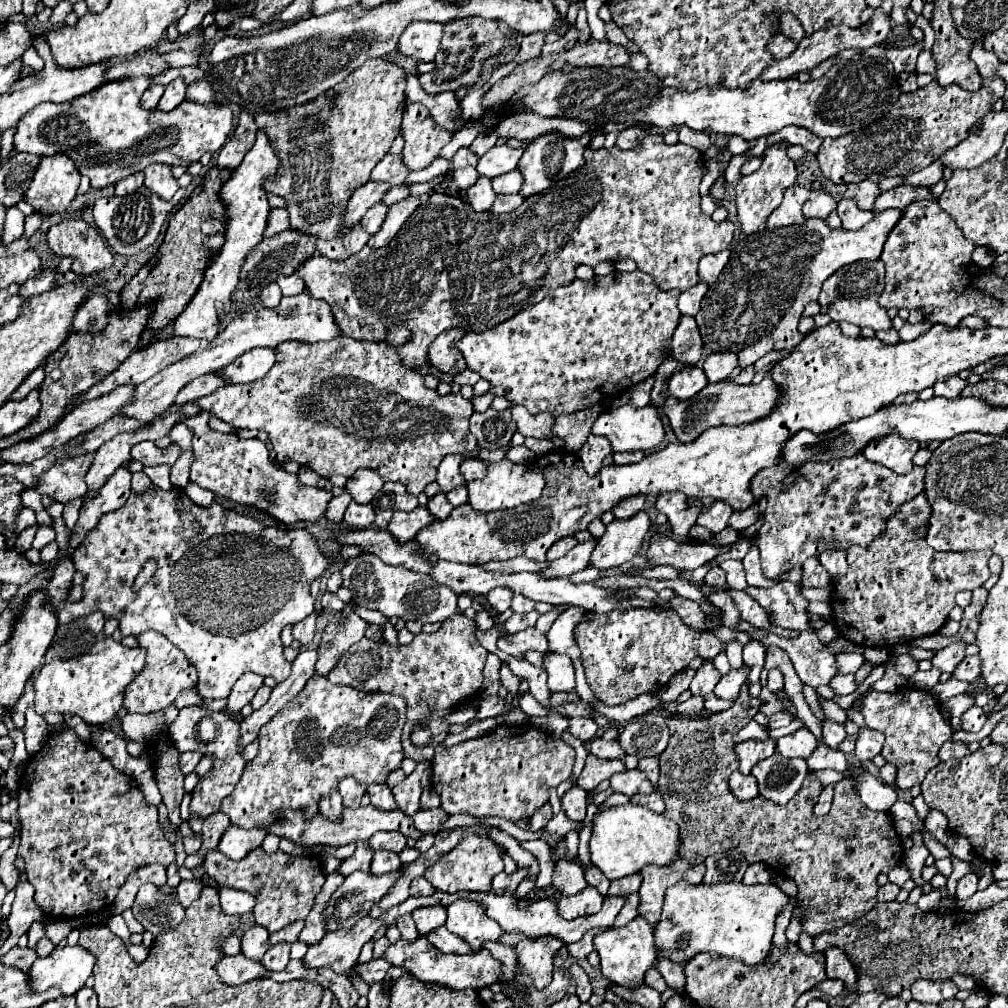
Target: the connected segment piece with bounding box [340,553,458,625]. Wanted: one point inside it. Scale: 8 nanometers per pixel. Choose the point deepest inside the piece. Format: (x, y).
(398, 591)

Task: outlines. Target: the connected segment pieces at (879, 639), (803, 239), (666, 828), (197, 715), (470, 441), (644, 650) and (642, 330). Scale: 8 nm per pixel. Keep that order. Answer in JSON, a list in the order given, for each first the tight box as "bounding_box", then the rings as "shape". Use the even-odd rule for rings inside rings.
[{"bounding_box":[832,495,992,647],"shape":[[[916,495],[912,501],[906,501],[900,511],[886,525],[886,533],[874,539],[870,547],[852,547],[848,551],[848,573],[846,577],[834,583],[836,599],[832,593],[832,617],[838,627],[838,633],[854,645],[860,647],[894,647],[898,643],[908,643],[920,635],[934,635],[942,629],[948,619],[950,609],[954,607],[954,595],[958,591],[976,589],[988,577],[986,567],[992,551],[976,553],[938,553],[924,541],[926,523],[930,517],[930,505],[924,495]]]},{"bounding_box":[696,211,902,353],"shape":[[[902,211],[876,213],[860,231],[830,229],[822,219],[808,219],[804,225],[762,229],[740,239],[696,315],[704,349],[708,353],[738,353],[764,337],[772,337],[774,349],[792,351],[804,339],[798,331],[802,311],[810,301],[818,299],[822,283],[848,263],[878,259],[886,235],[900,215]]]},{"bounding_box":[590,803,680,881],"shape":[[[632,803],[604,809],[596,815],[590,837],[592,863],[612,881],[638,873],[644,865],[672,865],[680,857],[680,831],[678,825],[646,807]]]},{"bounding_box":[170,707,244,817],"shape":[[[184,707],[180,709],[176,721],[170,723],[170,739],[172,745],[178,751],[200,751],[202,755],[214,757],[214,767],[204,777],[200,777],[200,783],[192,791],[192,803],[190,803],[190,815],[208,817],[216,811],[220,811],[220,803],[224,797],[228,797],[234,791],[236,781],[240,779],[244,771],[244,755],[240,751],[240,725],[228,717],[224,717],[218,711],[210,711],[204,707]]]},{"bounding_box":[212,337,476,495],"shape":[[[338,337],[338,339],[330,339],[326,343],[302,343],[302,341],[282,343],[282,347],[278,347],[278,353],[276,353],[276,363],[266,373],[266,377],[256,379],[254,383],[226,385],[226,387],[222,387],[222,391],[214,393],[212,401],[214,401],[212,413],[218,419],[226,421],[228,425],[232,425],[236,429],[266,431],[272,445],[274,445],[274,453],[276,453],[278,461],[282,461],[282,463],[296,461],[302,467],[310,467],[312,471],[316,471],[324,479],[330,479],[332,475],[350,477],[350,475],[354,475],[356,469],[368,467],[368,469],[374,469],[384,481],[400,481],[408,493],[418,495],[418,493],[422,493],[422,489],[428,483],[432,483],[436,479],[436,469],[438,469],[438,463],[444,459],[444,455],[460,453],[464,457],[472,457],[476,453],[476,439],[474,439],[474,435],[470,435],[470,429],[468,429],[468,419],[474,413],[472,403],[468,399],[464,399],[460,393],[438,395],[434,389],[424,387],[424,377],[418,371],[408,371],[406,367],[402,367],[398,363],[398,353],[388,343],[368,343],[368,341],[358,341],[352,337]]]},{"bounding_box":[576,607,728,705],"shape":[[[652,607],[652,609],[614,609],[606,615],[594,615],[592,621],[576,627],[576,643],[580,647],[580,659],[586,669],[586,681],[596,699],[606,705],[620,705],[630,699],[636,699],[644,693],[660,691],[674,673],[688,667],[688,663],[700,655],[704,659],[714,659],[728,643],[720,641],[712,631],[694,631],[688,627],[680,615],[672,609]]]},{"bounding_box":[456,269,680,417],"shape":[[[640,269],[592,277],[590,281],[574,279],[570,285],[554,289],[540,303],[520,311],[506,323],[492,327],[490,331],[464,335],[456,347],[464,355],[468,369],[490,381],[490,391],[494,395],[526,407],[532,415],[550,413],[552,417],[558,417],[576,413],[642,383],[670,357],[670,339],[680,319],[676,307],[678,295],[680,291],[660,291],[654,287],[650,275]]]}]

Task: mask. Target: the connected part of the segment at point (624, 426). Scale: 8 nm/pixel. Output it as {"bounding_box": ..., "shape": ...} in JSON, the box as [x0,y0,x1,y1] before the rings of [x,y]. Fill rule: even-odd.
{"bounding_box":[594,405,664,451],"shape":[[[622,405],[602,413],[594,425],[594,435],[608,437],[614,451],[652,451],[664,439],[664,425],[654,405],[634,409]]]}

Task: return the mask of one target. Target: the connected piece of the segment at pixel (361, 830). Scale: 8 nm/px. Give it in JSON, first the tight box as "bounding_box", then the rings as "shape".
{"bounding_box":[266,807,422,845],"shape":[[[358,807],[354,811],[346,811],[342,815],[342,823],[330,823],[328,819],[324,819],[320,813],[314,815],[314,819],[310,819],[310,823],[302,823],[302,815],[298,815],[298,811],[290,811],[290,815],[286,815],[286,823],[278,823],[278,827],[266,827],[268,833],[274,833],[278,837],[286,837],[296,845],[348,845],[348,843],[360,843],[370,839],[376,831],[400,831],[406,837],[412,839],[420,839],[422,833],[414,827],[412,817],[402,815],[402,811],[394,809],[394,811],[378,811],[376,807]]]}

